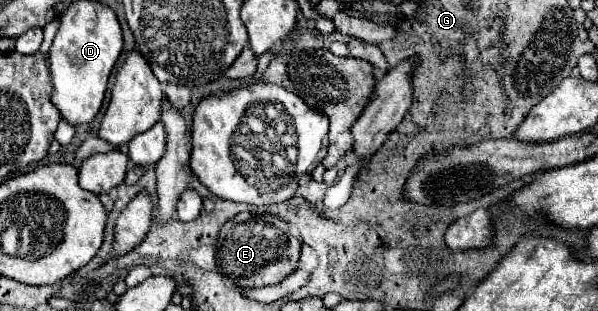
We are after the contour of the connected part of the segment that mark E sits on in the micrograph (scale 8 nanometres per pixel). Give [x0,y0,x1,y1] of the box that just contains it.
[215,213,301,287]

